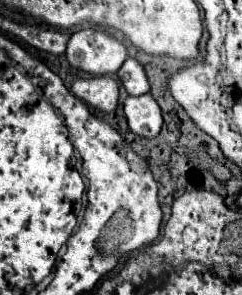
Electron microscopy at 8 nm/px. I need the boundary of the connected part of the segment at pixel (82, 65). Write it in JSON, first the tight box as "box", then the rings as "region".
{"box":[66,29,126,75],"region":[[[82,29],[74,33],[66,49],[68,63],[90,75],[114,75],[126,57],[126,47],[100,29]]]}

